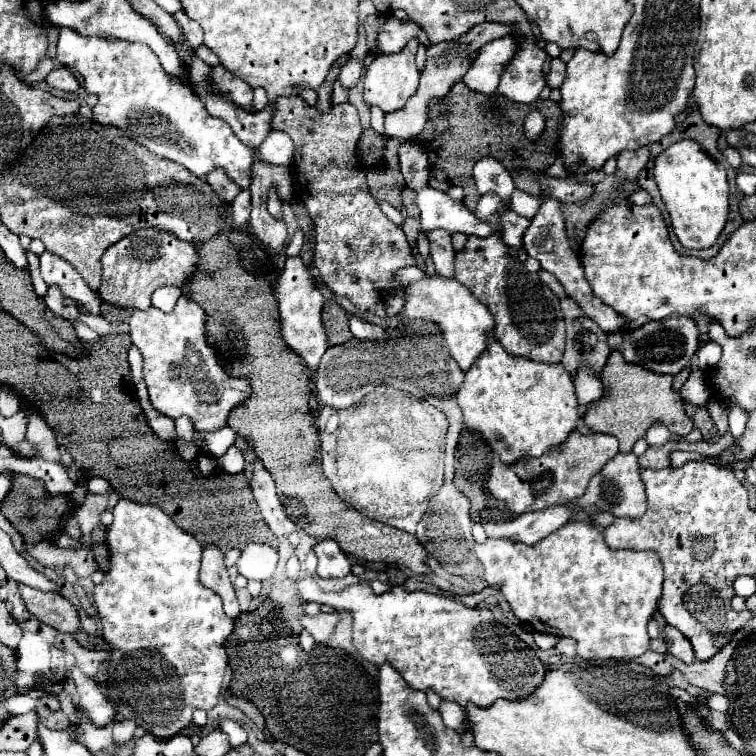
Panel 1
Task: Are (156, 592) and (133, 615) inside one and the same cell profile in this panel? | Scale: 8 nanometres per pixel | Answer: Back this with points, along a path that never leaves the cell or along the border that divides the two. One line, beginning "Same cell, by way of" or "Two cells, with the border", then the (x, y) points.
Same cell, by way of (146, 606)

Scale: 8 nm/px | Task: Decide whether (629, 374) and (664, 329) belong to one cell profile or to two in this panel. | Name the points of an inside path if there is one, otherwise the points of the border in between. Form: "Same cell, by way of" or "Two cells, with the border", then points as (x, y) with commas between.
Two cells, with the border (619, 350), (628, 363), (641, 365), (644, 369), (649, 369), (656, 373), (673, 376)

